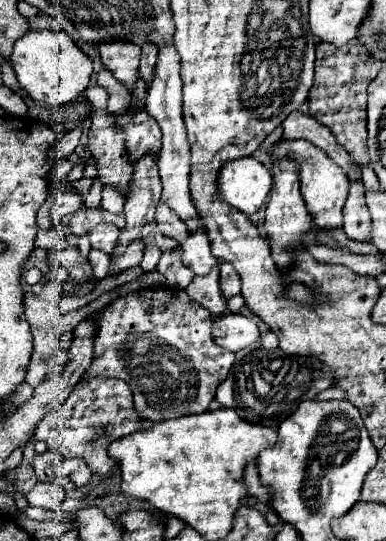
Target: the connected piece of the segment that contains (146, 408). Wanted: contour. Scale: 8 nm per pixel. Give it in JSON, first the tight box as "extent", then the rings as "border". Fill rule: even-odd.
{"extent":[81,287,235,423],"border":[[[177,287],[135,291],[115,299],[87,319],[95,321],[99,331],[95,335],[93,361],[81,381],[89,377],[123,379],[133,391],[137,415],[149,423],[205,411],[235,361],[231,351],[213,341],[213,317],[209,311],[193,303]]]}

